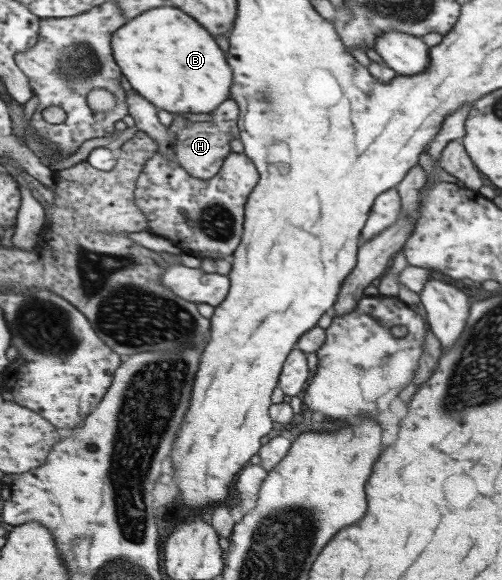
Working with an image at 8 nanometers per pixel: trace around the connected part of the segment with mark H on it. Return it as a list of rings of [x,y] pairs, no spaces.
[[[231,97],[227,99],[216,111],[208,113],[212,120],[206,122],[191,122],[186,129],[178,129],[174,147],[178,163],[198,179],[212,179],[223,169],[224,159],[232,153],[230,141],[241,139],[240,136],[240,106]]]

